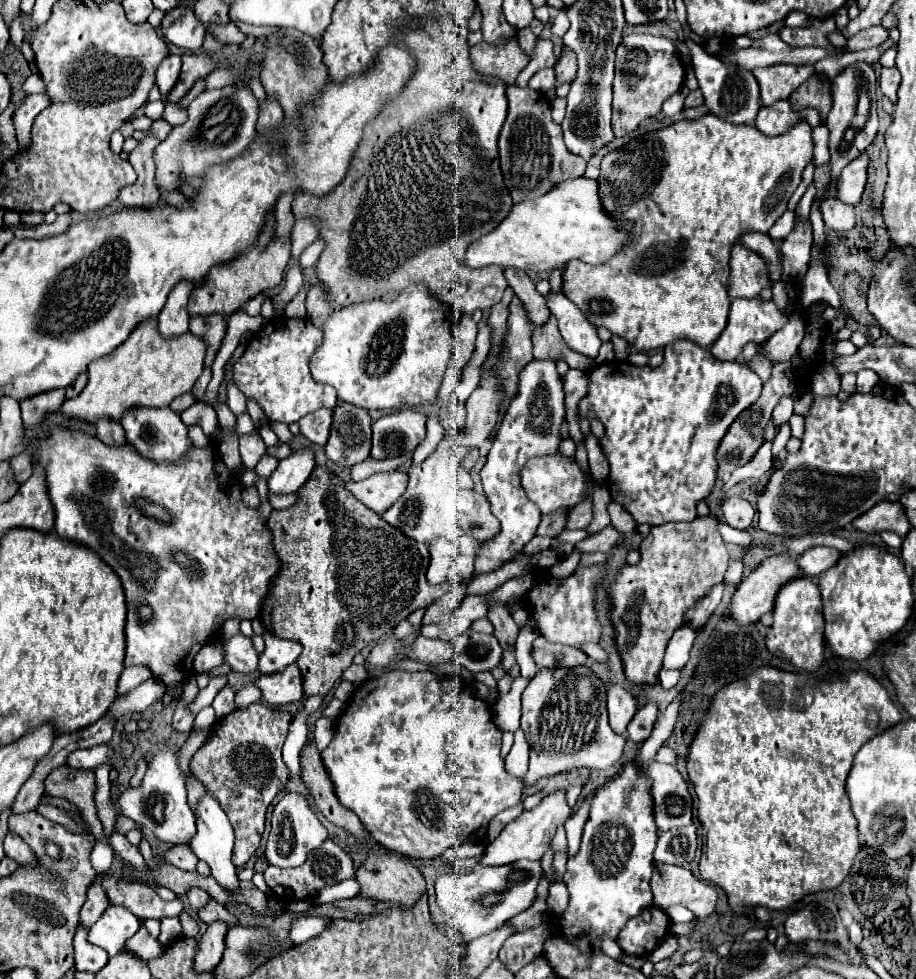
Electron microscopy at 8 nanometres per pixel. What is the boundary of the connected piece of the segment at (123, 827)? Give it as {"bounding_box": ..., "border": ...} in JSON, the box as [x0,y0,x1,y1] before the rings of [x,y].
{"bounding_box":[114,814,140,834],"border":[[[121,814],[117,815],[114,831],[125,834],[133,828],[140,830],[140,826]]]}

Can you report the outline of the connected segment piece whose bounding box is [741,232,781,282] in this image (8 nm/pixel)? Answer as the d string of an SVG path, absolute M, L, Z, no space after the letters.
M745 232L741 236L741 242L747 244L747 248L755 248L757 252L763 252L763 256L767 256L767 260L771 260L771 276L775 276L775 282L781 278L781 268L777 264L777 252L773 250L771 238L763 232Z

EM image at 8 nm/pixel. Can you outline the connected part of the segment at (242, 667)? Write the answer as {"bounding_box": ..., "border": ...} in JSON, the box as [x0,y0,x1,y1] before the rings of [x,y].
{"bounding_box":[223,634,259,672],"border":[[[237,634],[231,640],[223,642],[225,648],[225,662],[235,670],[235,672],[255,672],[259,668],[259,652],[253,646],[253,640]]]}

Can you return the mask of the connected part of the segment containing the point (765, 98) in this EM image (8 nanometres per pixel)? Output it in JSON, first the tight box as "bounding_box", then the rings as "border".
{"bounding_box":[753,64,815,106],"border":[[[791,64],[755,68],[753,72],[755,78],[759,78],[763,106],[771,106],[777,100],[789,98],[795,92],[795,88],[799,88],[799,84],[803,84],[815,74],[811,66],[791,66]]]}

